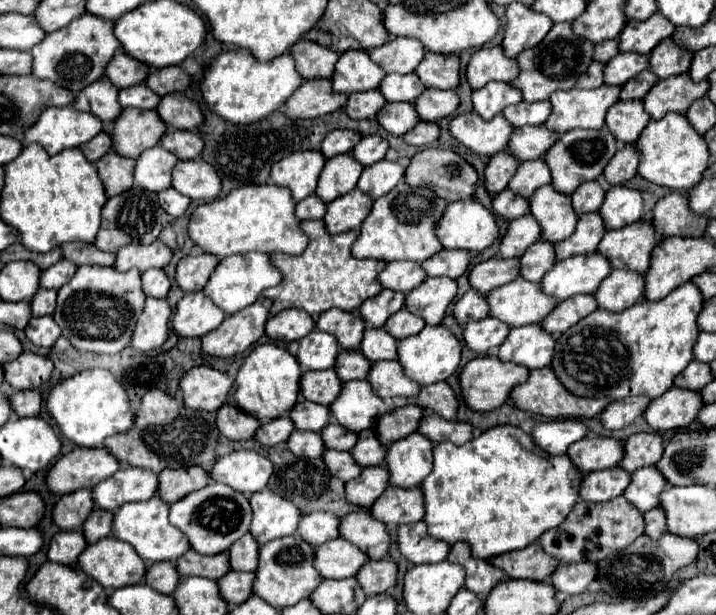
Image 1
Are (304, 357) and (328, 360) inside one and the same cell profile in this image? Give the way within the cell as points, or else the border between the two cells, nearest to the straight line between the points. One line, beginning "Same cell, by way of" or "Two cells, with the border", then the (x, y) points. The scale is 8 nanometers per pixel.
Same cell, by way of (314, 361)

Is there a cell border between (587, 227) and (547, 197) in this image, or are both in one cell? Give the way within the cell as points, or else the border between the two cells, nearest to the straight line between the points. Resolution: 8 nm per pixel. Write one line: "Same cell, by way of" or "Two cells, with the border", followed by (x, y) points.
Two cells, with the border (555, 245), (558, 242), (562, 242), (562, 240), (569, 238), (574, 233), (574, 230), (576, 229), (579, 220), (579, 215)

